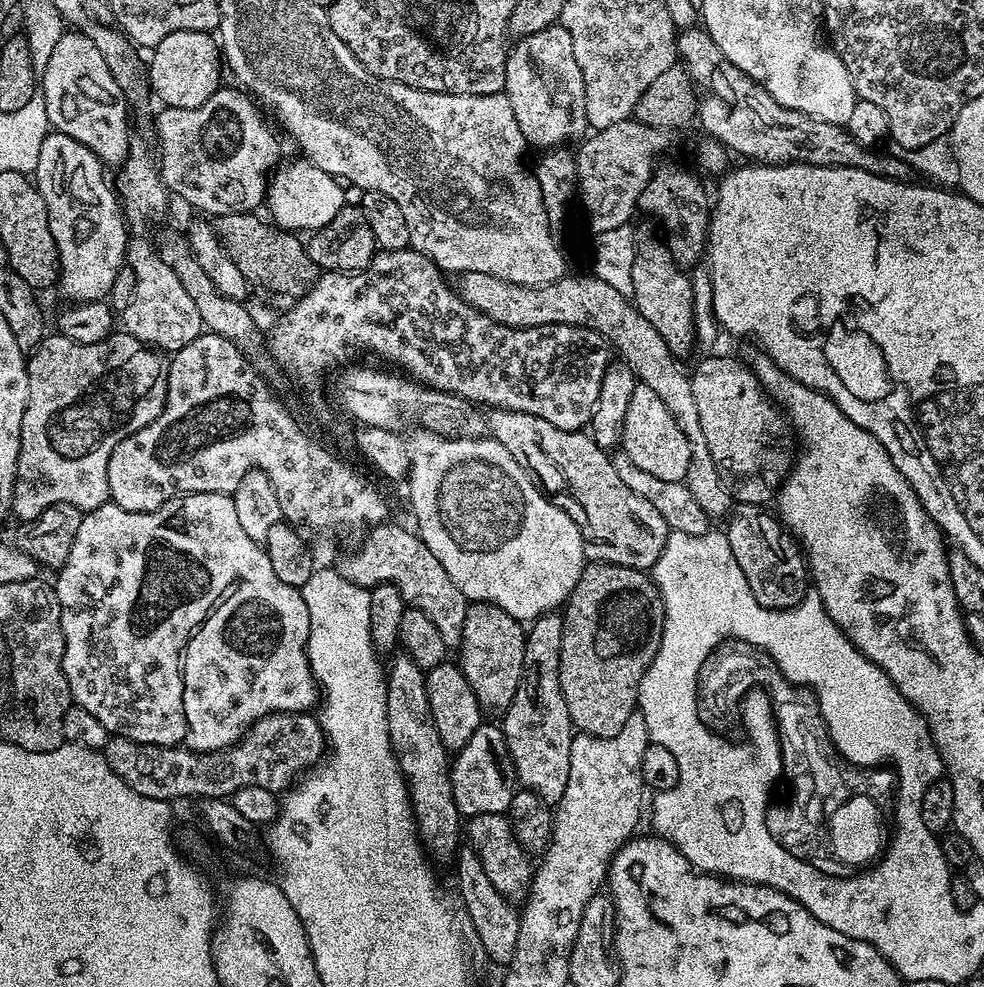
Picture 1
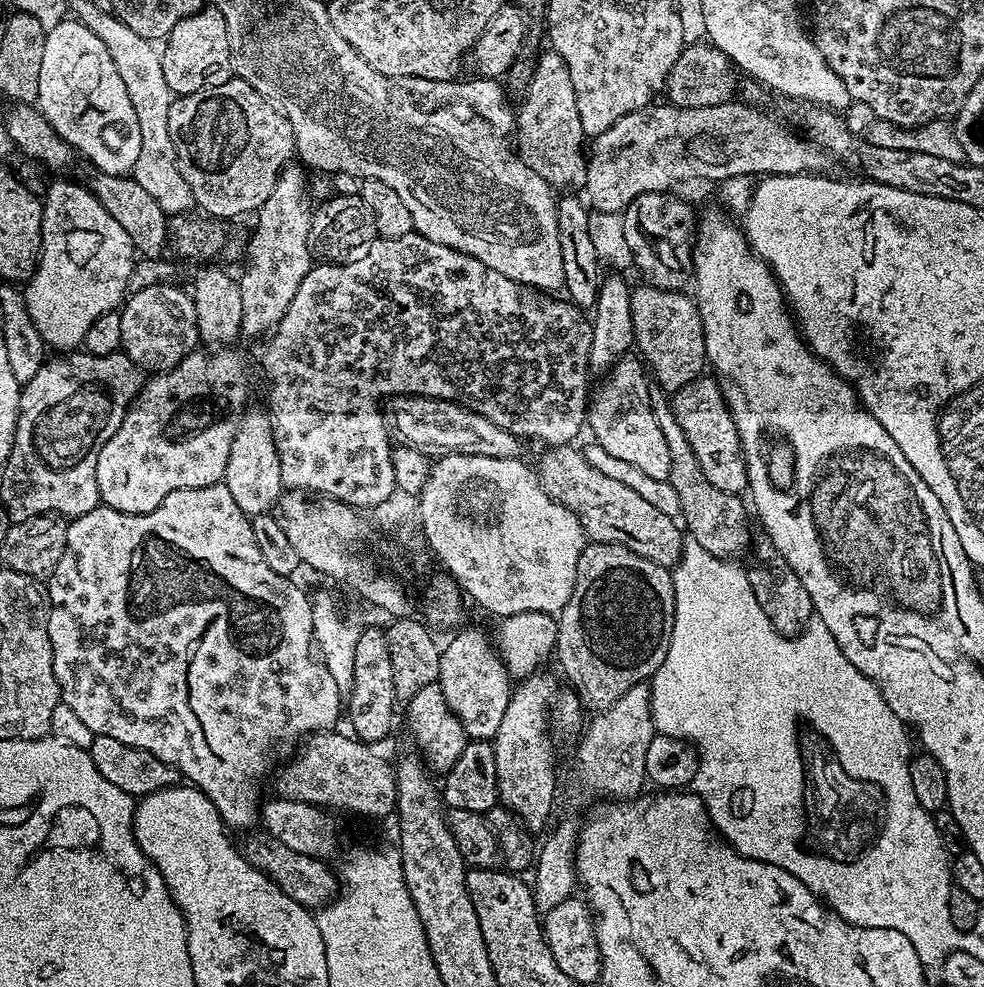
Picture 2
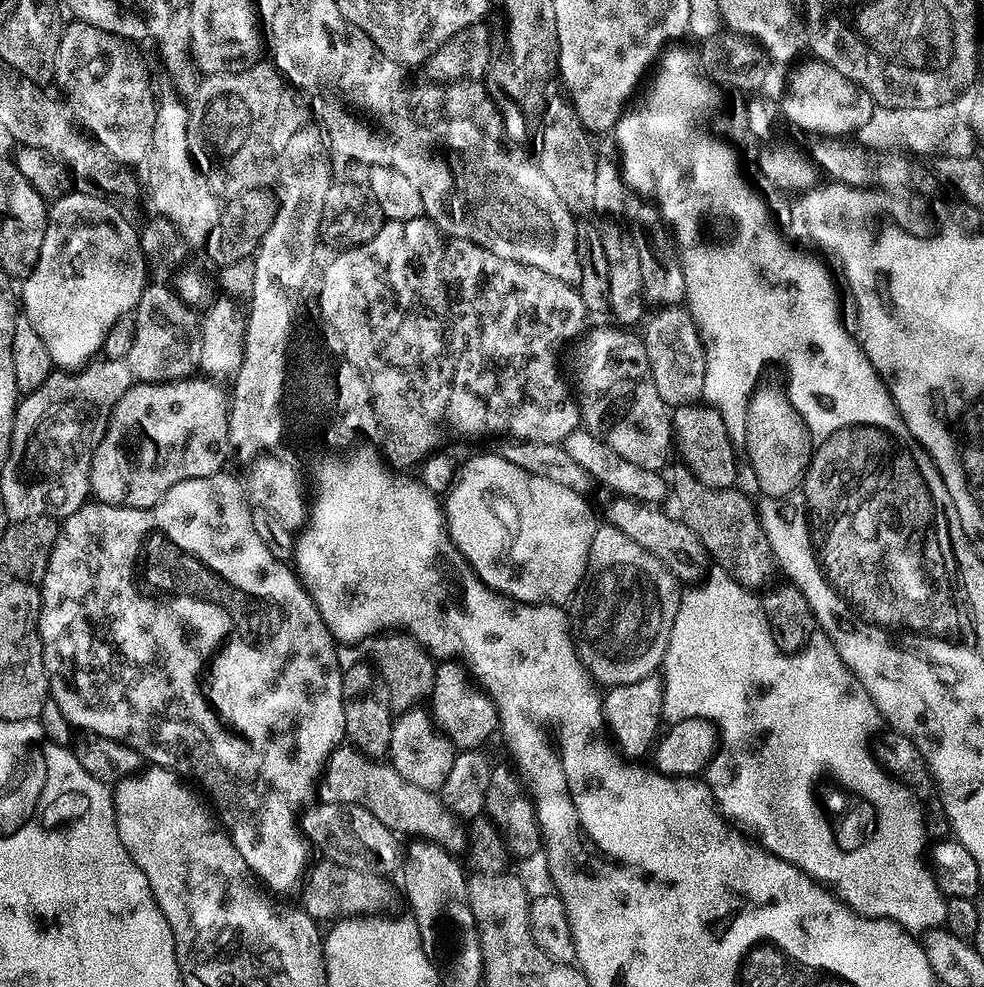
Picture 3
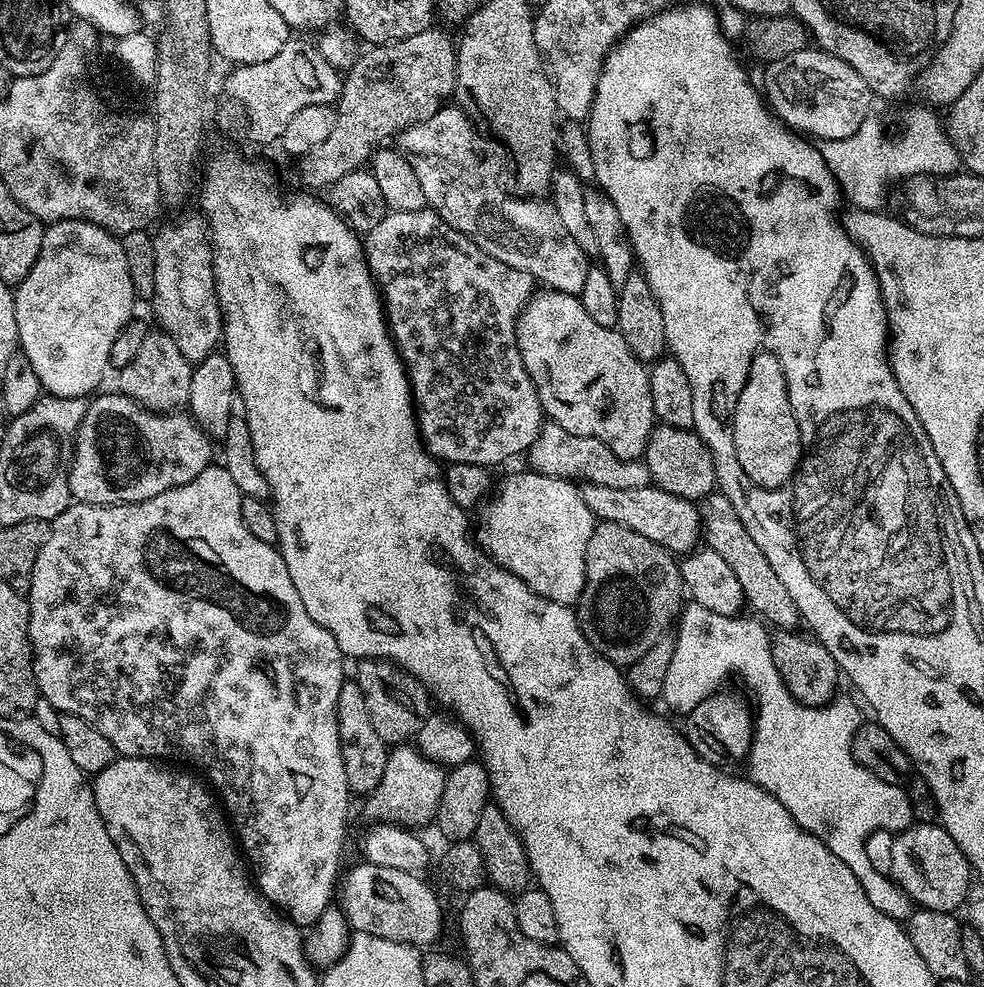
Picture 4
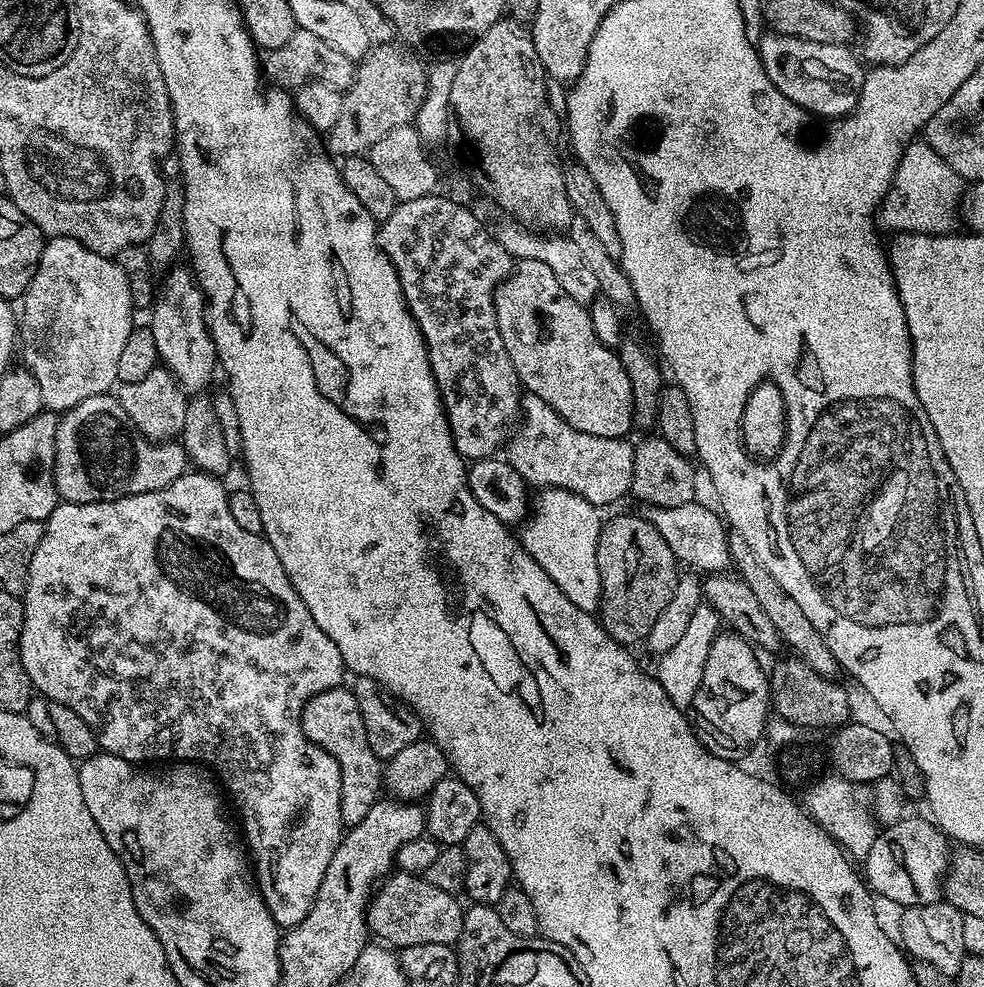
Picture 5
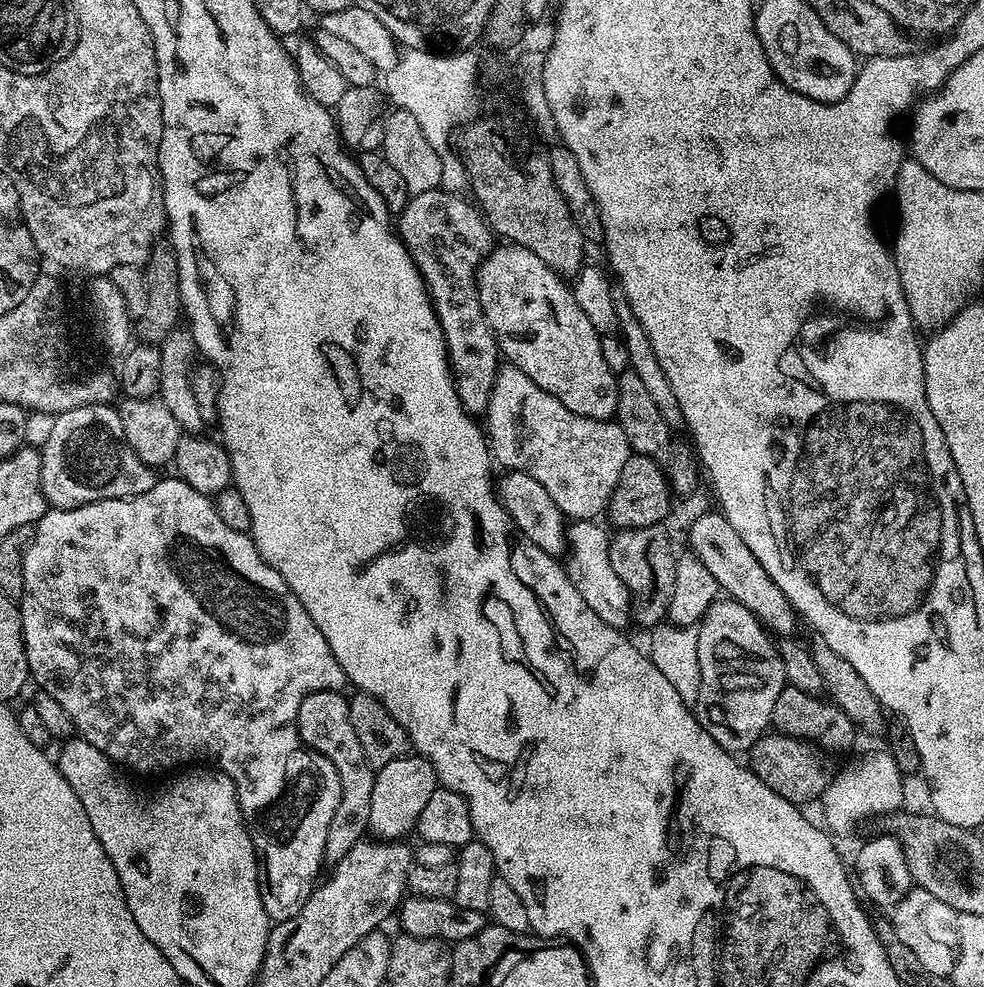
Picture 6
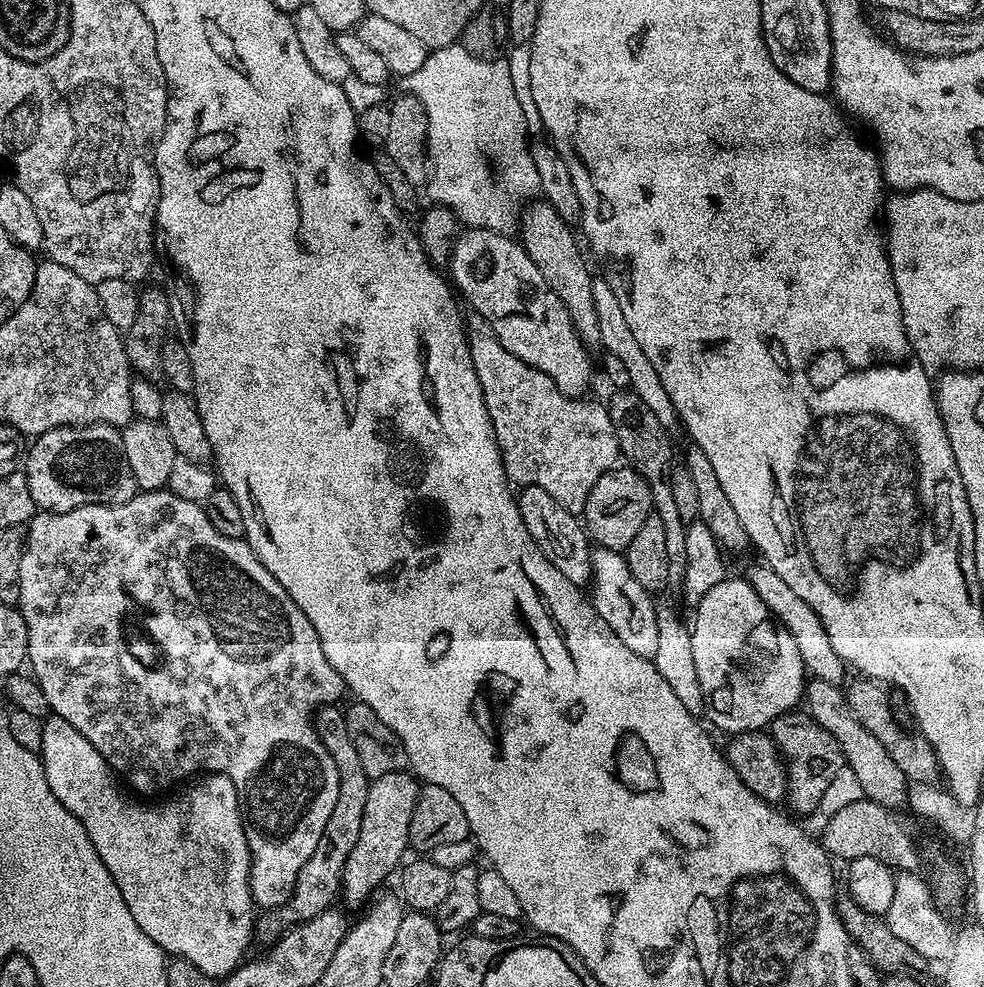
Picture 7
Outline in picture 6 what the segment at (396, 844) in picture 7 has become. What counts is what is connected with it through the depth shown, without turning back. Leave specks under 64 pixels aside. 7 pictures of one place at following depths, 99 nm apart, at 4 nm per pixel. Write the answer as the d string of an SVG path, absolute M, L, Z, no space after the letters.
M409 754L386 762L386 766L375 769L375 774L368 832L377 840L404 840L407 832L415 829L430 794L438 787L434 766L425 756Z

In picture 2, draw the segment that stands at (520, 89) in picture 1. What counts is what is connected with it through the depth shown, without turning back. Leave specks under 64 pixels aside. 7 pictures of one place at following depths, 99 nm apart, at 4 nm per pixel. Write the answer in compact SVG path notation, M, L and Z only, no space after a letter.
M545 50L541 54L540 61L534 64L532 79L525 88L528 89L524 92L524 101L521 102L520 108L518 104L518 111L514 116L514 147L520 159L525 160L553 189L583 189L588 178L586 137L582 130L582 118L578 118L578 98L574 82L570 80L570 70L566 68L566 62L559 53Z

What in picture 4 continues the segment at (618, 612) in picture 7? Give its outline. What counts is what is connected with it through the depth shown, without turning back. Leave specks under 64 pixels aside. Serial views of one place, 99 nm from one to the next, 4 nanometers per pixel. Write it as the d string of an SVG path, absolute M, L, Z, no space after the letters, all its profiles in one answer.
M523 471L517 476L506 477L497 488L495 485L494 495L487 501L488 509L480 520L478 543L501 568L513 572L531 592L545 596L553 604L575 605L584 589L586 542L590 542L597 521L590 514L586 502L582 502L579 487L573 481L541 472Z

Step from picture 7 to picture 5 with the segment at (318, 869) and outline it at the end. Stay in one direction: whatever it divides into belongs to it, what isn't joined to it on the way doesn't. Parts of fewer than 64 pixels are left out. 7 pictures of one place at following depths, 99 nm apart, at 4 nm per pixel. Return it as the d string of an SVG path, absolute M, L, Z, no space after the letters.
M341 686L314 694L314 698L310 698L302 710L300 725L314 746L326 750L326 754L338 762L341 825L351 826L362 822L362 818L370 814L370 806L381 799L384 770L378 754L370 750L366 726L362 726L362 710L358 710L358 698L354 698L351 687Z

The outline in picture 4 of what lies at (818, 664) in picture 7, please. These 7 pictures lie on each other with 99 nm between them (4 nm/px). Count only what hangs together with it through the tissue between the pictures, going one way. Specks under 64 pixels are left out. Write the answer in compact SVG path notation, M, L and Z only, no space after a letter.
M651 483L634 490L614 490L614 486L580 484L579 490L582 502L586 502L590 514L597 521L618 522L637 534L642 534L642 538L650 538L650 542L673 554L687 554L701 543L700 514L693 501L684 500Z

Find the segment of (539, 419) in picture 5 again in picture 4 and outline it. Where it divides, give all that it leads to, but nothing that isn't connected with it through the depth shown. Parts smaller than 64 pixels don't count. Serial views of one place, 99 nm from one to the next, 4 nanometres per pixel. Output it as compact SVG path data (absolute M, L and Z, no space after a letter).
M551 422L545 423L539 438L528 447L527 467L534 472L541 472L554 478L562 478L580 484L614 486L614 490L634 490L638 486L650 483L648 467L643 459L623 460L602 442L594 438L582 438L578 434L566 434L562 426Z

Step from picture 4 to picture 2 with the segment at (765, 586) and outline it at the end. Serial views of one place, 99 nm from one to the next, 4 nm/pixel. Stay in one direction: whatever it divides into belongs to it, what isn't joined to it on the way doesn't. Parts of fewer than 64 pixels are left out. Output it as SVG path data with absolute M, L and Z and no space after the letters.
M659 386L652 388L652 409L654 418L658 418L658 426L662 426L666 446L670 449L670 474L667 480L678 493L680 516L687 535L696 540L698 546L710 550L710 554L740 558L736 556L742 555L747 548L749 551L754 540L754 536L748 533L748 512L740 501L741 497L734 492L718 490L718 486L713 486L706 474L702 474L702 466L698 466L698 458L694 458L694 450L690 448L690 441L678 422L669 397Z

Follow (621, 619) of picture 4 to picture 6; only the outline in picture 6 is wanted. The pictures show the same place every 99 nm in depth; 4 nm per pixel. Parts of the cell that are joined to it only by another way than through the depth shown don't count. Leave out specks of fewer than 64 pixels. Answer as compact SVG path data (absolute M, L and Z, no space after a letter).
M664 524L649 528L621 528L611 537L610 566L622 578L632 599L632 620L655 626L667 617L670 594L674 594L674 570L677 553L672 552L672 540Z

